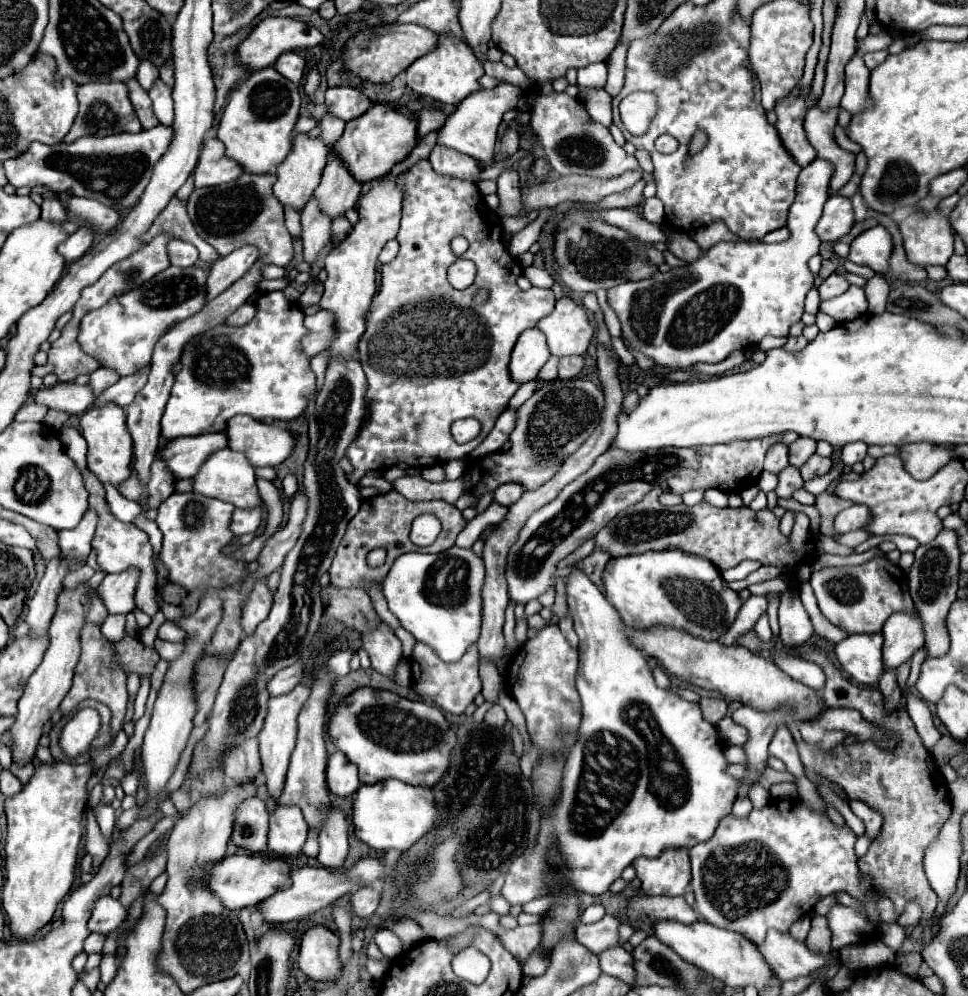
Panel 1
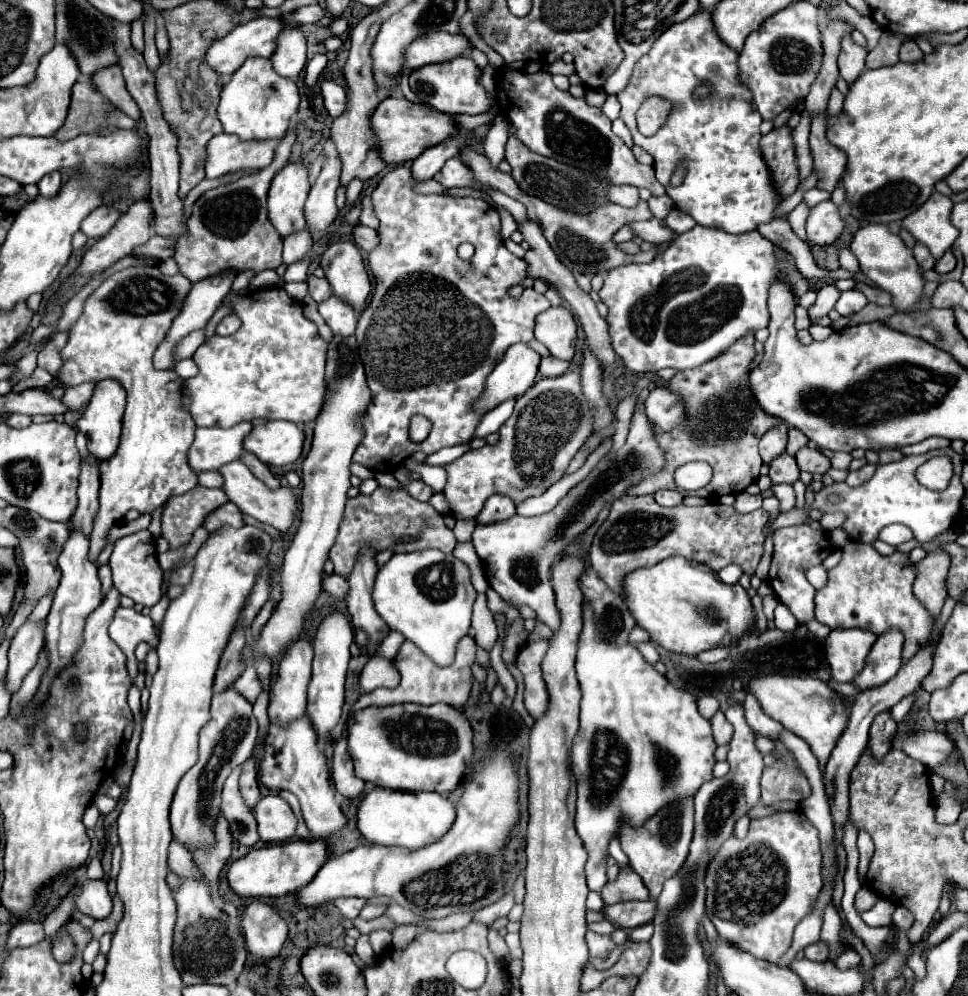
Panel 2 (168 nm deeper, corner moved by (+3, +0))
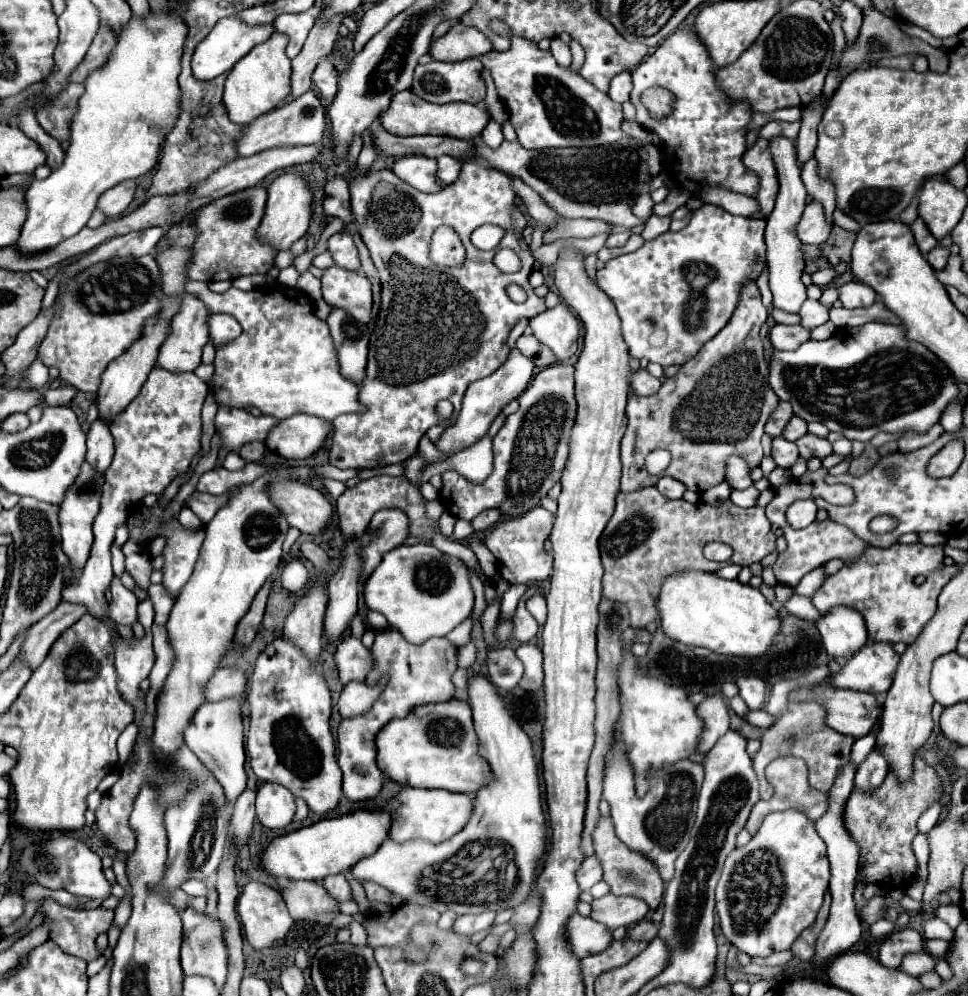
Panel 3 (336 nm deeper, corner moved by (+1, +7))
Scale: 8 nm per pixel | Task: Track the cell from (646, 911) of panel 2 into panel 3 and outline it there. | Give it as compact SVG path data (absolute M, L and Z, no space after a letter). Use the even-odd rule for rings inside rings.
M606 894L592 902L592 918L596 922L604 922L612 932L618 926L632 926L646 918L648 904L634 896L614 896Z

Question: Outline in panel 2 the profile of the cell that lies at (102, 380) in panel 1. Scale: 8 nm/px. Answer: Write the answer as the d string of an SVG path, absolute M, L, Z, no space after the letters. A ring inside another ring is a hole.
M82 383L78 387L66 387L66 393L62 397L62 403L68 409L76 411L76 409L80 409L82 405L86 405L90 401L92 389L94 389L94 383Z

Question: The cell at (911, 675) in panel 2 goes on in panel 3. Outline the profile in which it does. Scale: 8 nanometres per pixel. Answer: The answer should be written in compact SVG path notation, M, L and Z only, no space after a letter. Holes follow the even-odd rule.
M850 760L848 764L840 766L838 774L836 774L836 782L832 784L832 788L828 790L828 810L824 812L824 816L820 816L816 820L816 830L820 834L820 838L826 842L828 846L828 862L830 862L830 894L832 894L832 906L830 906L830 916L828 922L816 942L816 956L812 958L812 964L816 970L822 970L826 962L830 962L830 958L838 956L844 950L850 950L862 932L862 924L858 920L856 908L854 908L854 884L856 884L856 876L858 876L858 860L860 860L860 848L856 846L856 840L848 834L848 828L844 826L844 806L846 800L850 796L850 792L854 790L854 774L856 774L856 764Z

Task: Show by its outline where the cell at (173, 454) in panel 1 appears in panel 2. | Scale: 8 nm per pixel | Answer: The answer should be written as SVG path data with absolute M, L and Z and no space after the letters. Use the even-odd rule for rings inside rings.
M238 423L230 429L196 429L196 439L188 453L190 467L198 473L202 469L220 469L222 465L240 459L244 453L244 439L250 431L252 423Z

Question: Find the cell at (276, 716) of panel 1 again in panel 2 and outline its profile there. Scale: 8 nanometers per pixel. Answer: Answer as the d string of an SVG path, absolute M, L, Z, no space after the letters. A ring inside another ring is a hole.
M298 639L290 643L288 649L284 651L280 659L280 667L278 667L278 677L270 691L270 705L268 705L270 721L280 721L280 725L288 725L290 721L294 721L306 711L306 689L312 677L312 669L310 669L312 657L314 657L314 651L308 639Z

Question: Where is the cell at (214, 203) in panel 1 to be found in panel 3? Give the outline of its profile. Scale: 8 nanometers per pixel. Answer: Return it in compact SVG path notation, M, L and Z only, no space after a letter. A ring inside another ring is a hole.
M256 184L248 190L240 190L228 196L222 196L208 206L202 206L192 216L194 226L198 228L198 238L192 244L188 276L195 281L214 282L216 280L234 280L244 274L266 274L274 266L278 250L272 250L268 242L256 238L256 230L262 222L266 208L266 188Z

